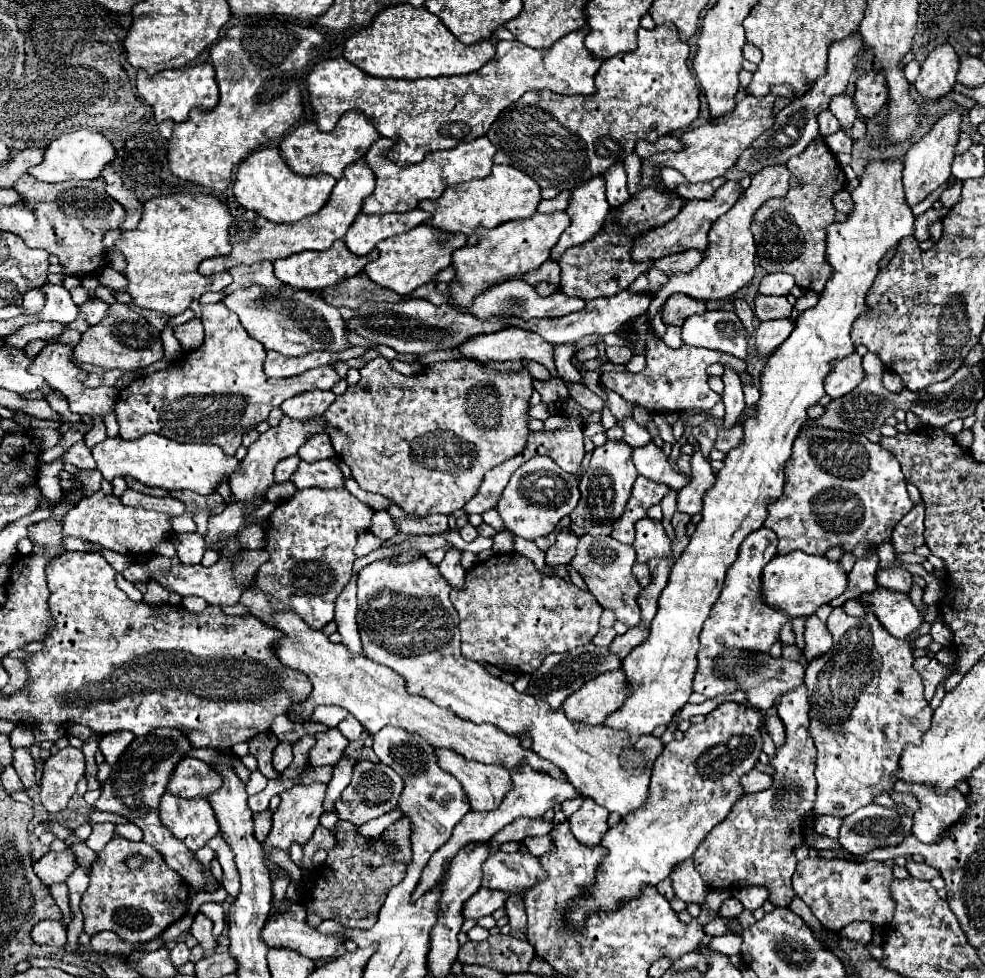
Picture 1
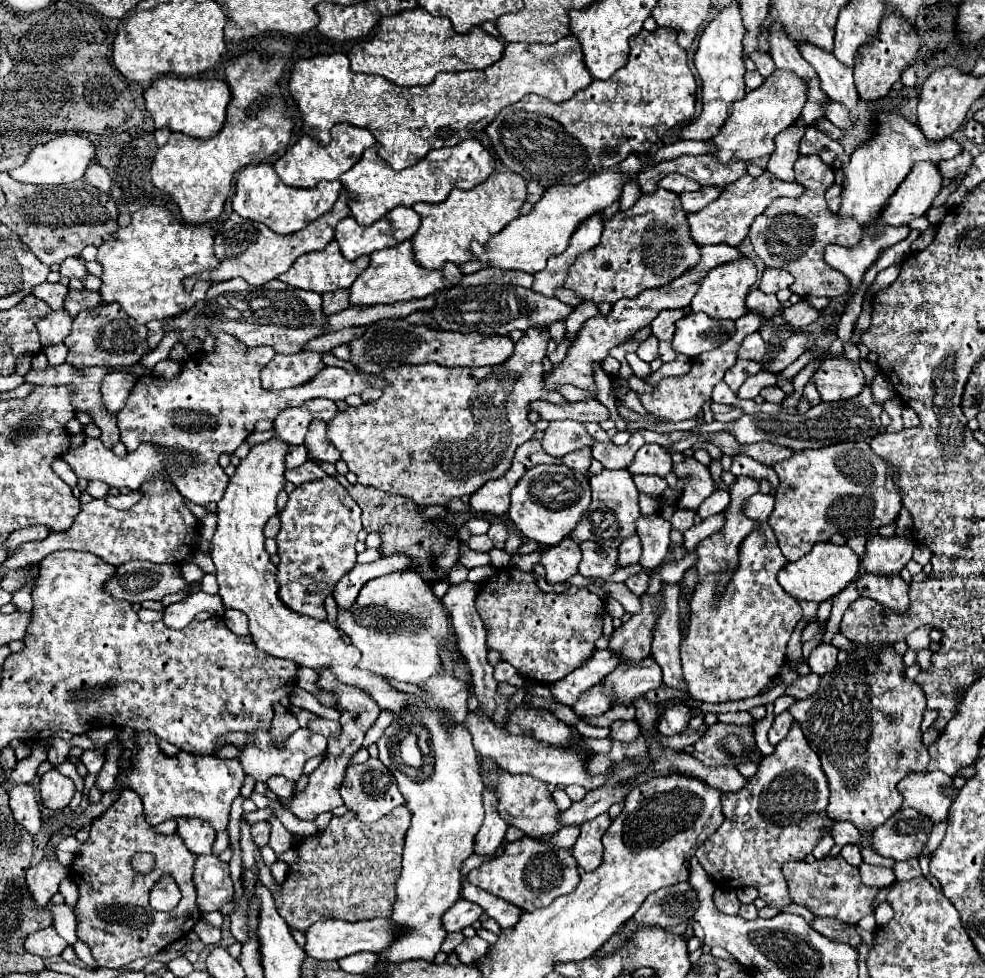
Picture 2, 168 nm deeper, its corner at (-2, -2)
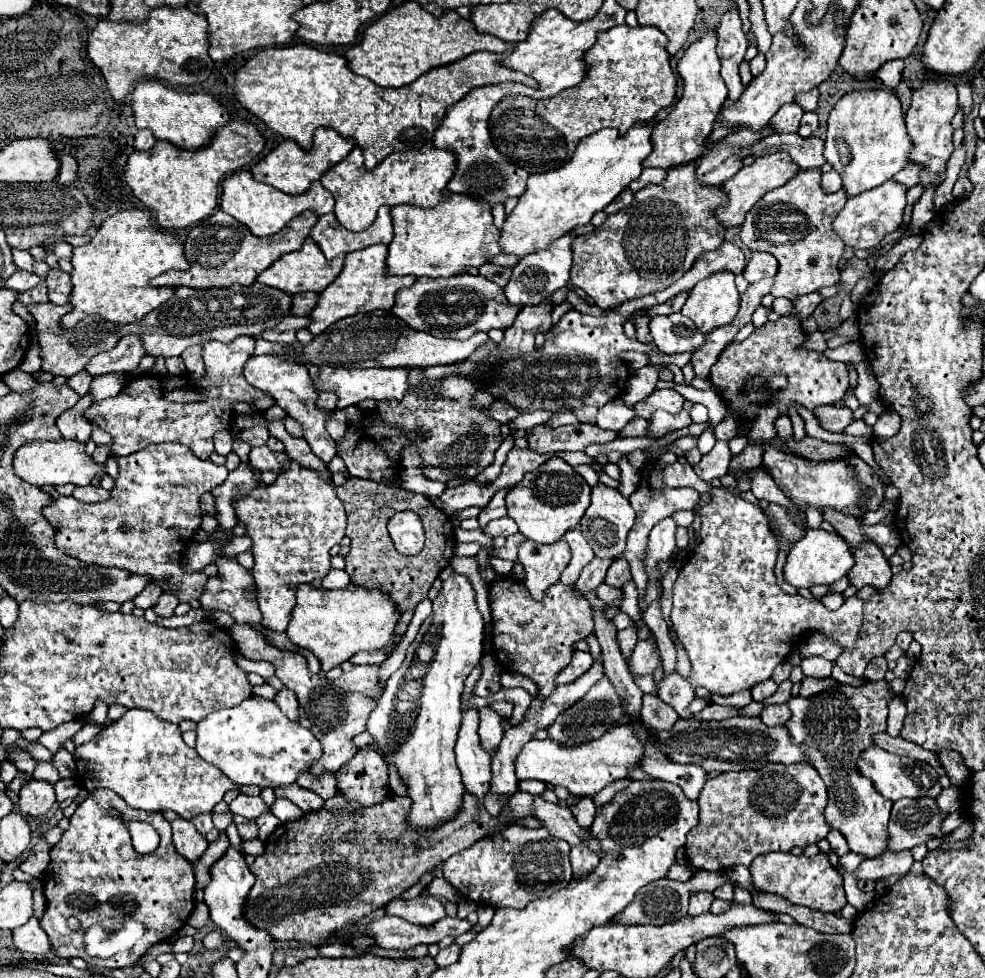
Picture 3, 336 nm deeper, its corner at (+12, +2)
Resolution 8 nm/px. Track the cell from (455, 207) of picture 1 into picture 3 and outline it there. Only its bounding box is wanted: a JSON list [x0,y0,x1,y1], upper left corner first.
[387,191,501,277]

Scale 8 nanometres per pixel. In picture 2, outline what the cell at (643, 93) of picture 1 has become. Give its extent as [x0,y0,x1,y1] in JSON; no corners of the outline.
[485,29,697,187]

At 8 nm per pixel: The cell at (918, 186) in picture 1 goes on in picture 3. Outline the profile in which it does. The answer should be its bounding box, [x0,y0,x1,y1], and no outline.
[833,179,907,249]

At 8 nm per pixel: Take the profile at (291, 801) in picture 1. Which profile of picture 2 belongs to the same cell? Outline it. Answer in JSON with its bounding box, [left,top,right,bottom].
[285,671,381,821]

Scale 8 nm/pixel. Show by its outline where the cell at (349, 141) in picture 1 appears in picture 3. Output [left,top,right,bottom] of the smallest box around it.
[251,127,355,195]

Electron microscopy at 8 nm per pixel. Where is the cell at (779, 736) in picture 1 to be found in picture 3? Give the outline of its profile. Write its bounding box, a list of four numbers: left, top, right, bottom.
[761,705,789,727]

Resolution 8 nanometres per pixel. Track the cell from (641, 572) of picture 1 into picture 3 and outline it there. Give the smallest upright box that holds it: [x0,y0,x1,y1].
[605,559,631,589]

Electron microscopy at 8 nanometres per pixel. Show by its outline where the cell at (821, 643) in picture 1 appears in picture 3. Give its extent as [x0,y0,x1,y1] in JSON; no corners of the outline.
[801,655,833,677]

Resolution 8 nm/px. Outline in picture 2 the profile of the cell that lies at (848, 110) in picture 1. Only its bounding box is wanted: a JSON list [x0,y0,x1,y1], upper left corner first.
[797,43,859,109]

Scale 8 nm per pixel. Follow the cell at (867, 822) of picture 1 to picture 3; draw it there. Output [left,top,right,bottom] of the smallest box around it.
[887,799,945,851]

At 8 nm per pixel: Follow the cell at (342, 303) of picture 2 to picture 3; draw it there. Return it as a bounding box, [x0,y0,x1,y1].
[293,291,319,315]

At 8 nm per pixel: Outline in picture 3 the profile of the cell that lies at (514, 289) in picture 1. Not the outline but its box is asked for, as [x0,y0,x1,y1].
[391,275,521,339]

